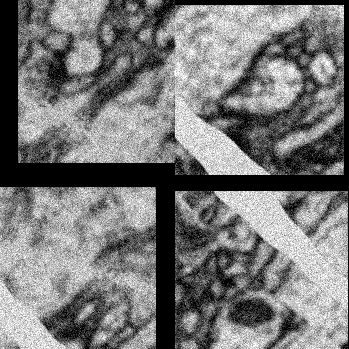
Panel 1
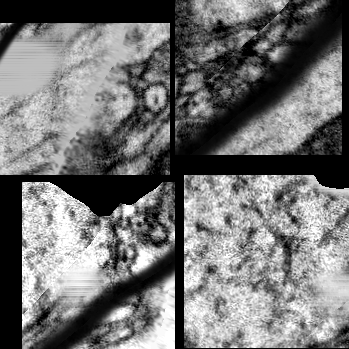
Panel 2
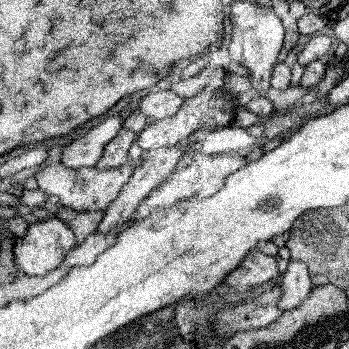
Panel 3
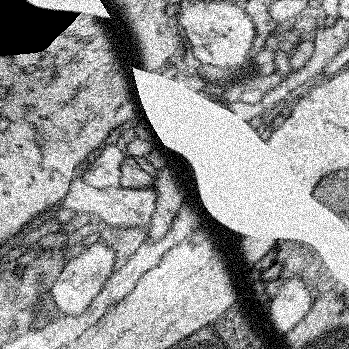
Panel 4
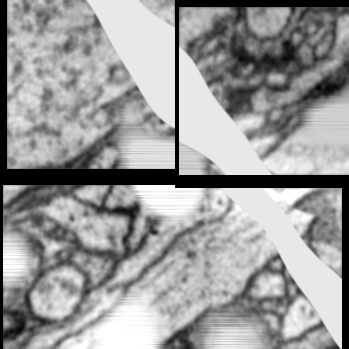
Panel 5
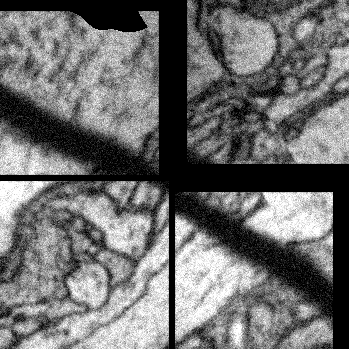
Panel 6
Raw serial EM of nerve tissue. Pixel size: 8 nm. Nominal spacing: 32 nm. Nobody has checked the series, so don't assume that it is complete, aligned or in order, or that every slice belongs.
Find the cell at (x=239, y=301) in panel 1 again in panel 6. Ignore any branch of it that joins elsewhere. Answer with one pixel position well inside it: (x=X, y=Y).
(x=90, y=286)

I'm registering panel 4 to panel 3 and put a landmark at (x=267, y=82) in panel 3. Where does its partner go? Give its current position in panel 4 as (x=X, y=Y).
(x=250, y=74)

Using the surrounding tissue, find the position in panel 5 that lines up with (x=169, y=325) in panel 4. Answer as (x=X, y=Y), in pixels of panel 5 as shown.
(x=165, y=324)

